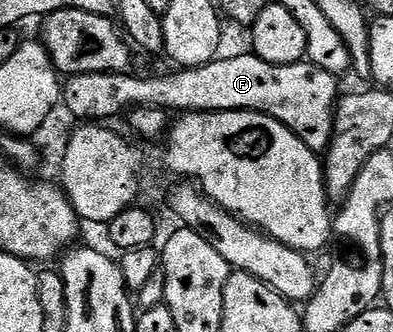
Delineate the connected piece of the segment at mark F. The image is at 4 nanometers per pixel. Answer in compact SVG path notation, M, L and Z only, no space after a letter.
M252 52L237 54L234 58L218 56L213 61L181 68L178 74L165 74L162 78L132 78L132 73L119 74L74 74L64 83L63 106L69 109L77 120L105 120L116 114L124 115L137 106L154 106L156 109L168 112L208 112L211 110L254 110L260 114L279 120L292 134L297 135L314 152L324 152L329 149L333 138L333 112L339 101L337 94L338 75L319 68L313 62L302 60L295 64L267 64L267 60L258 58Z

